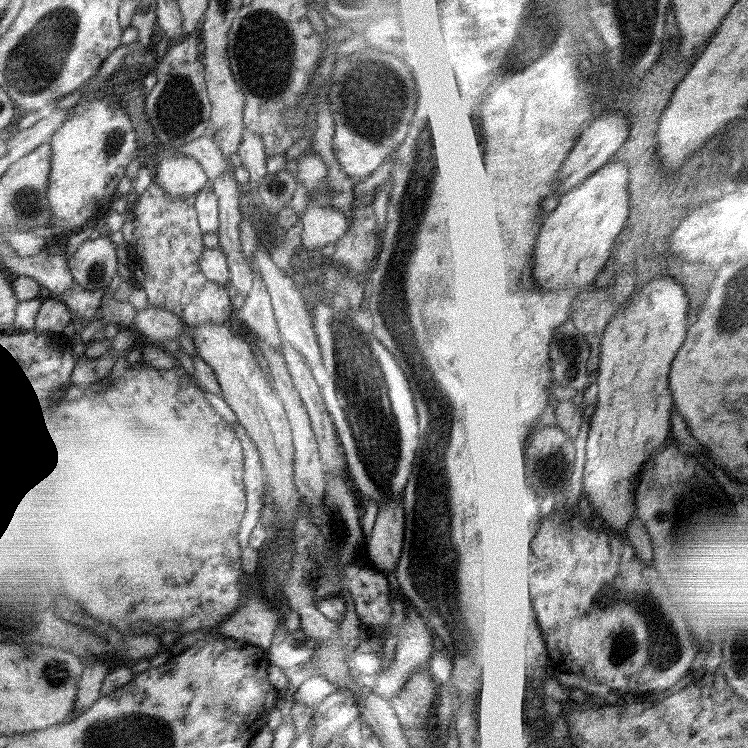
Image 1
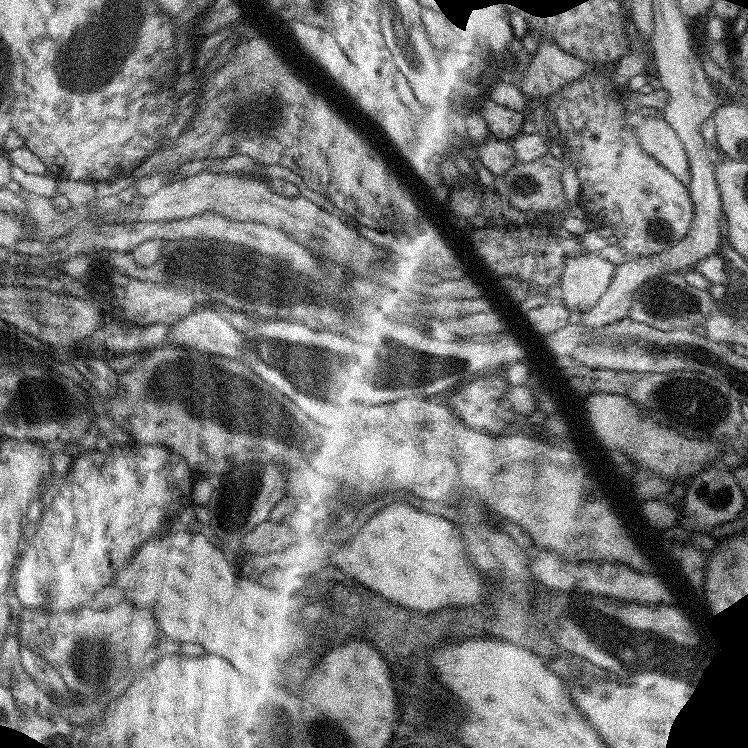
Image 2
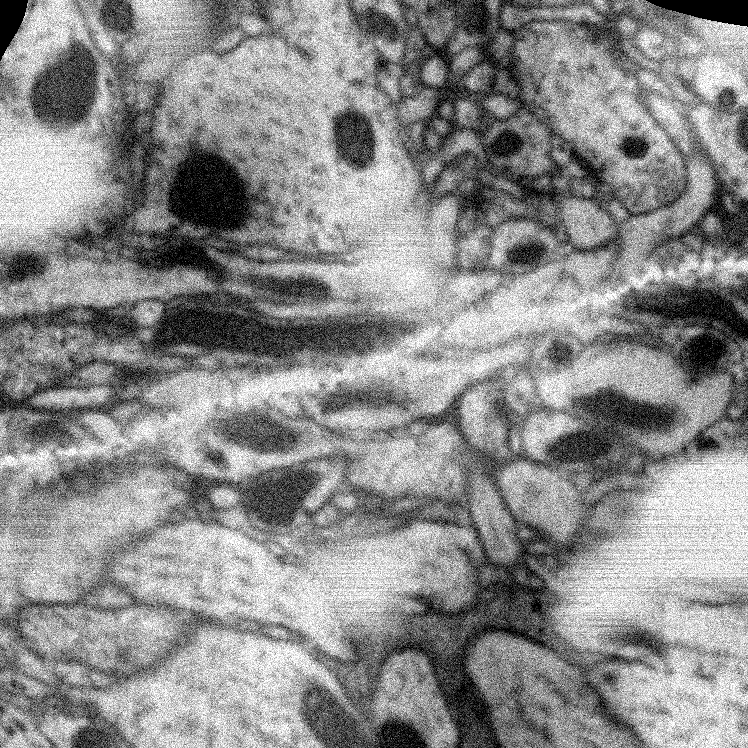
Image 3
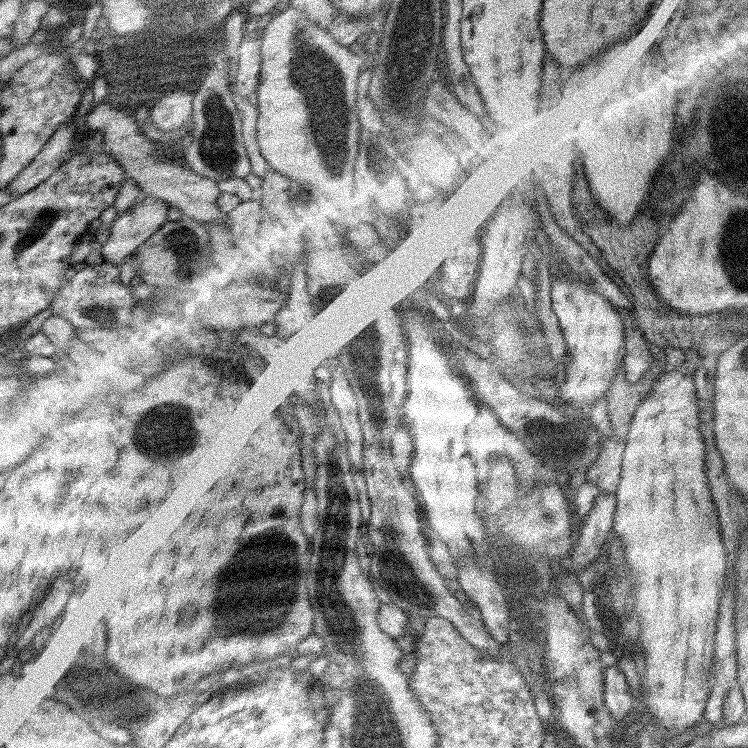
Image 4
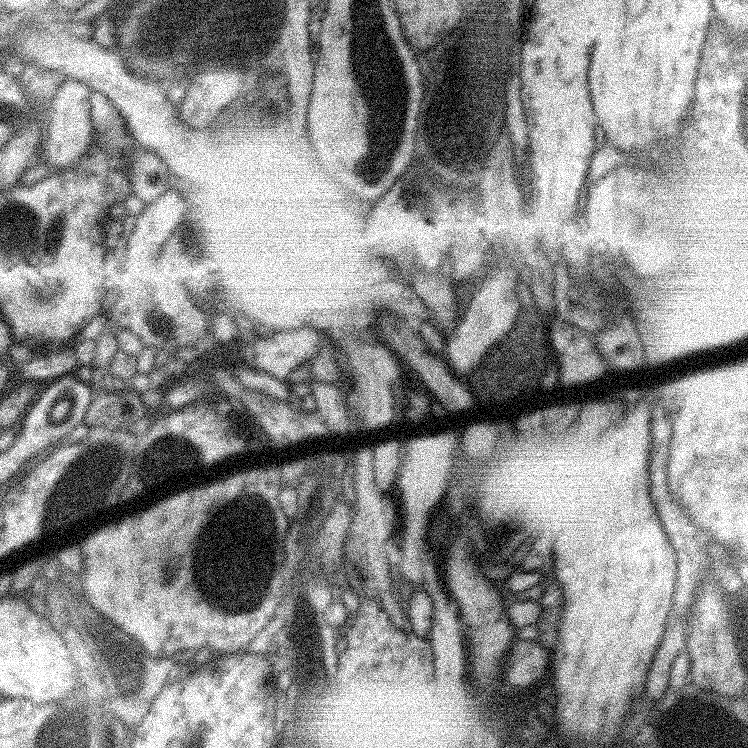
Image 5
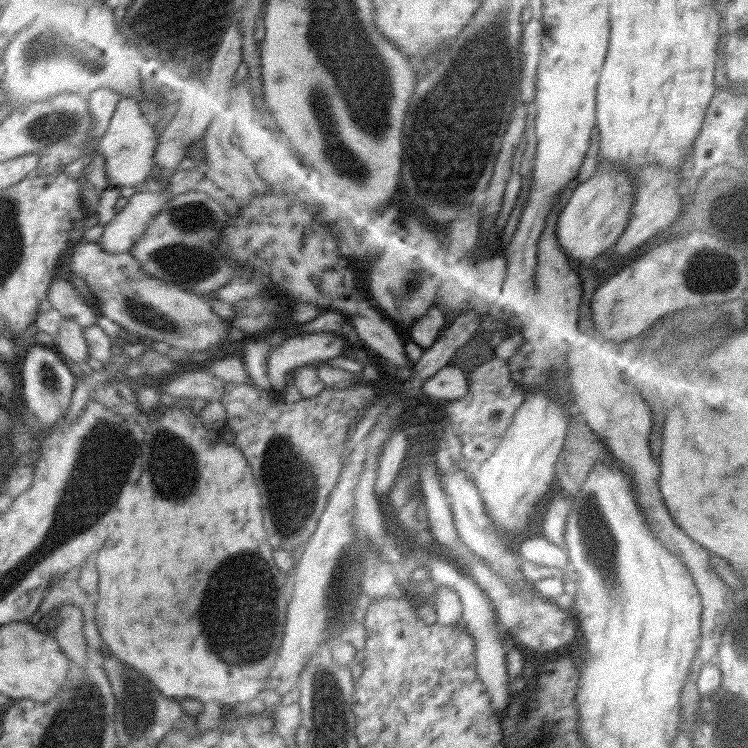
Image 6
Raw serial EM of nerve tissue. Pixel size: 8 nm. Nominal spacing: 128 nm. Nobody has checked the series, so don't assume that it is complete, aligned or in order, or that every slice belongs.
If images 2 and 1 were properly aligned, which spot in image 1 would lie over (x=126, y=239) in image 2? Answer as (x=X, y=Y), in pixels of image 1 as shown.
(x=323, y=633)

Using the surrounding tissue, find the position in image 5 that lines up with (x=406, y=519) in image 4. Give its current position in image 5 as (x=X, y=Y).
(x=378, y=517)

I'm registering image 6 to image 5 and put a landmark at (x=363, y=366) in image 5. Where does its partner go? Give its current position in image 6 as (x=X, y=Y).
(x=350, y=363)

